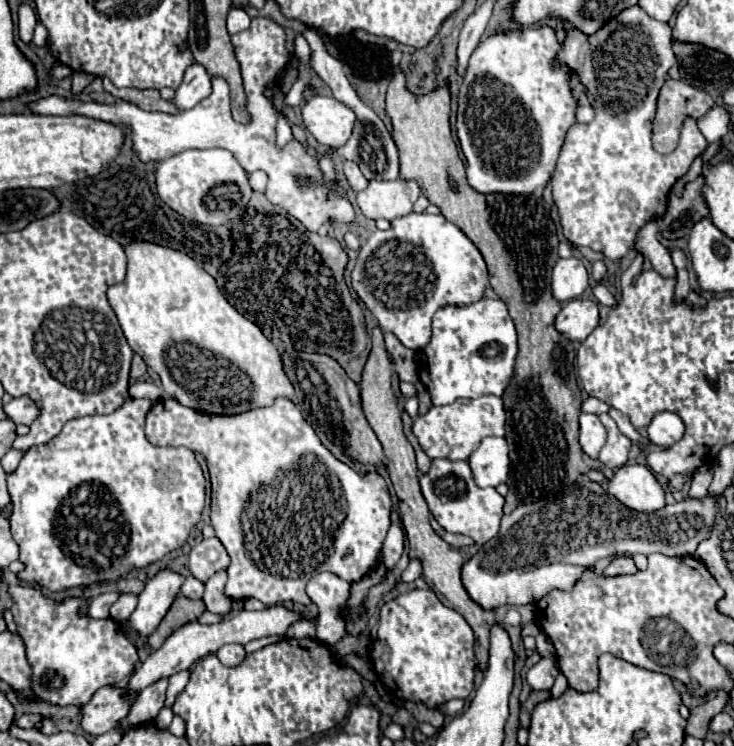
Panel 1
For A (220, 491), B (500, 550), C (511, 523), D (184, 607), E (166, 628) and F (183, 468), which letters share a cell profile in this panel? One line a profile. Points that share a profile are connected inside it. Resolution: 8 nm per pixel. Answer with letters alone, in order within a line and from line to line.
A
B C
D E
F

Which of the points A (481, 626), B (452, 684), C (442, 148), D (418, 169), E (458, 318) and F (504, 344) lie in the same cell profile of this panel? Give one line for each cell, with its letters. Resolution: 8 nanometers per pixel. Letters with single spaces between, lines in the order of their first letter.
A
B
C D
E F

